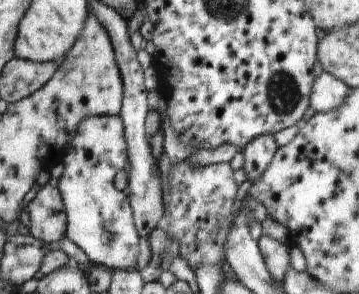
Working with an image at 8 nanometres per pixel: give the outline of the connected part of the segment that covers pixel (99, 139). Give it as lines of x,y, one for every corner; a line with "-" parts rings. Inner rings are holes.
118,115
85,116
76,130
68,135
61,163
64,171
58,179
57,189
62,195
67,216
66,236
97,266
105,266
112,271
136,269
140,237
135,229
132,207
129,198
113,184
115,174
128,163
123,120

